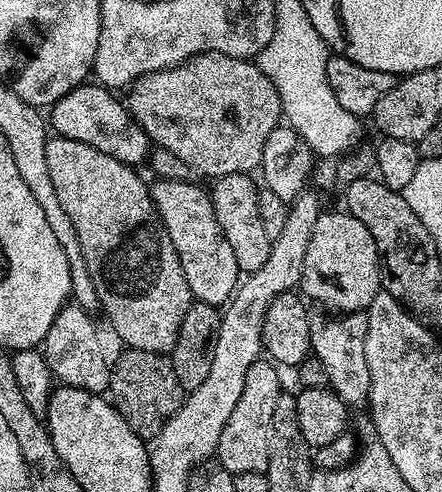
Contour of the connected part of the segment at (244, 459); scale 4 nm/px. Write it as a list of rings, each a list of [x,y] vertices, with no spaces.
[[[271,360],[255,361],[246,371],[246,385],[242,387],[242,395],[238,395],[238,403],[234,403],[234,411],[226,419],[226,427],[222,427],[222,435],[218,439],[215,460],[227,473],[259,473],[268,467],[268,444],[270,443],[270,418],[274,415],[274,403],[282,395],[280,389],[280,373]]]

